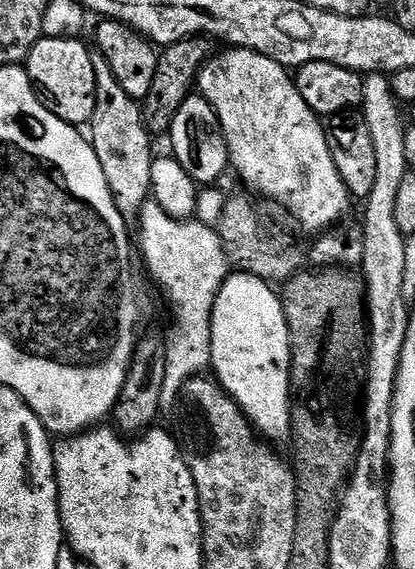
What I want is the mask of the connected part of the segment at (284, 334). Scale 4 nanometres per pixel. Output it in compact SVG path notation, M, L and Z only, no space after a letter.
M244 273L236 277L238 285L241 286L237 291L237 307L219 305L213 310L211 371L221 388L241 406L242 413L266 440L274 441L273 439L281 439L284 435L286 438L291 431L291 414L289 415L290 343L288 323L281 304L282 296L276 290L273 292L269 288L272 286L264 279Z

